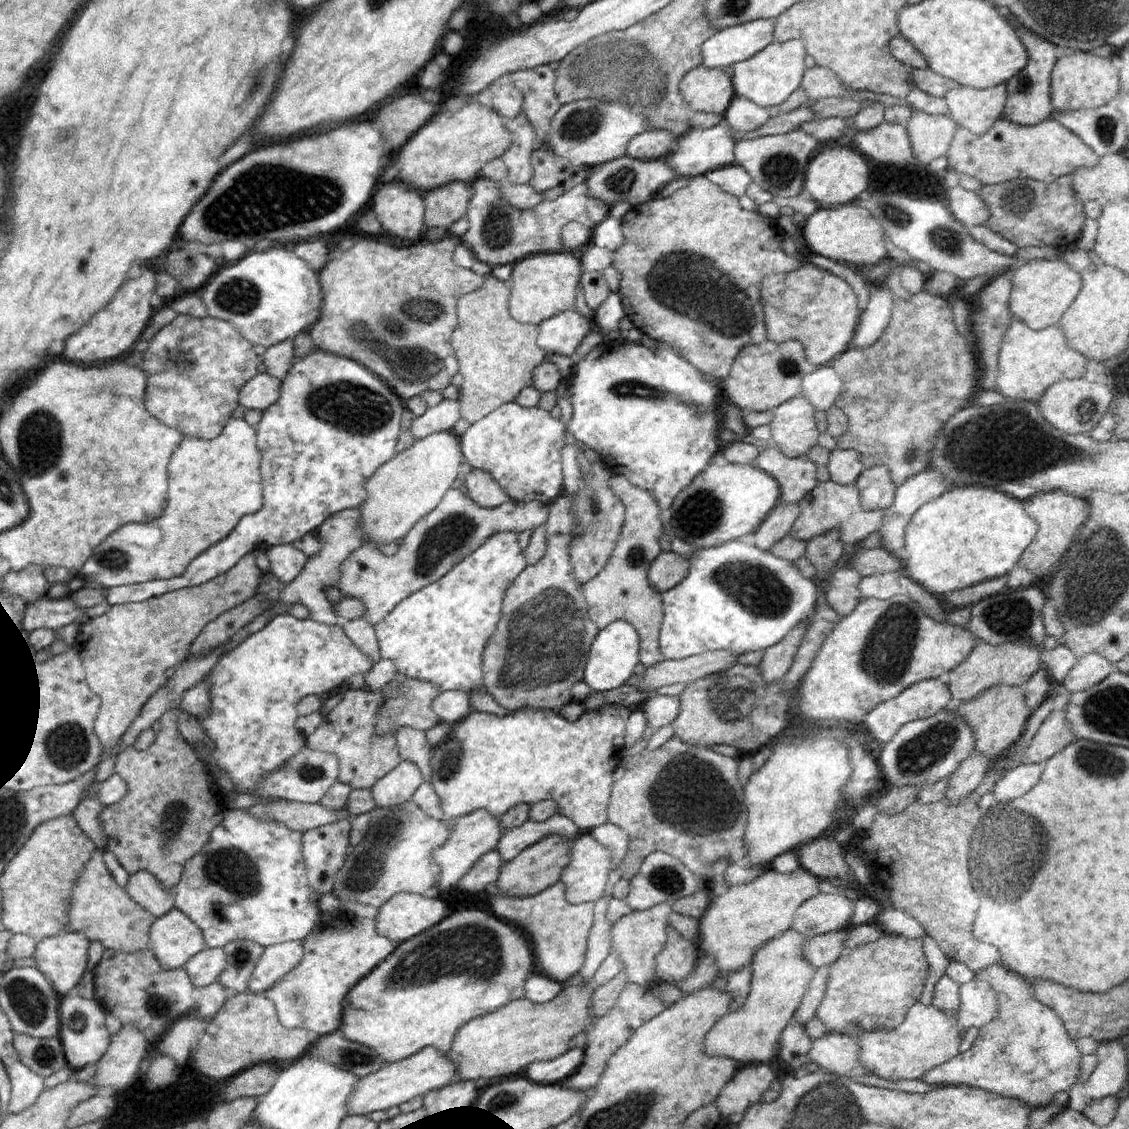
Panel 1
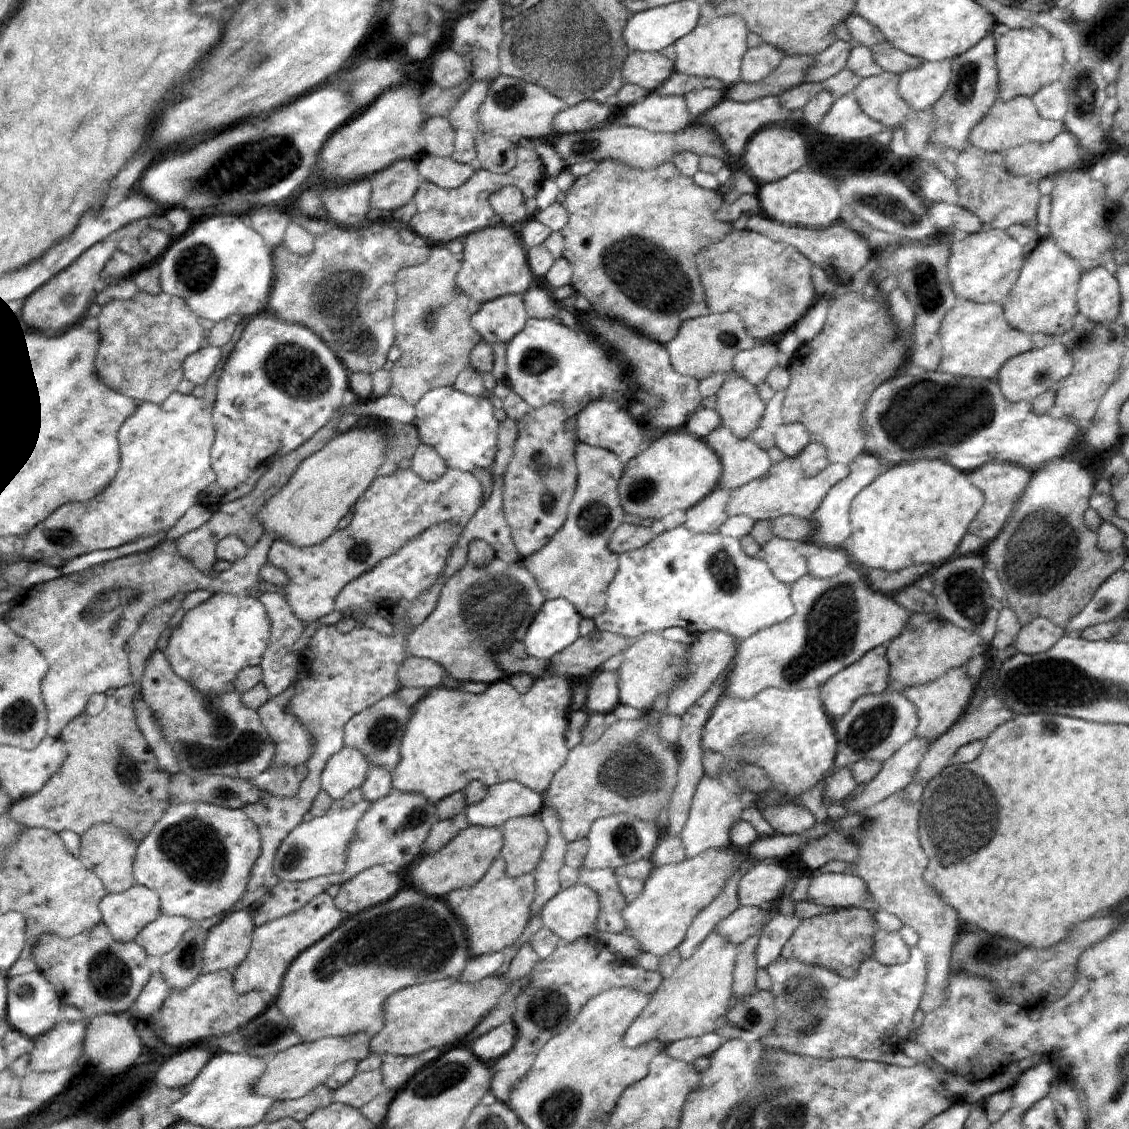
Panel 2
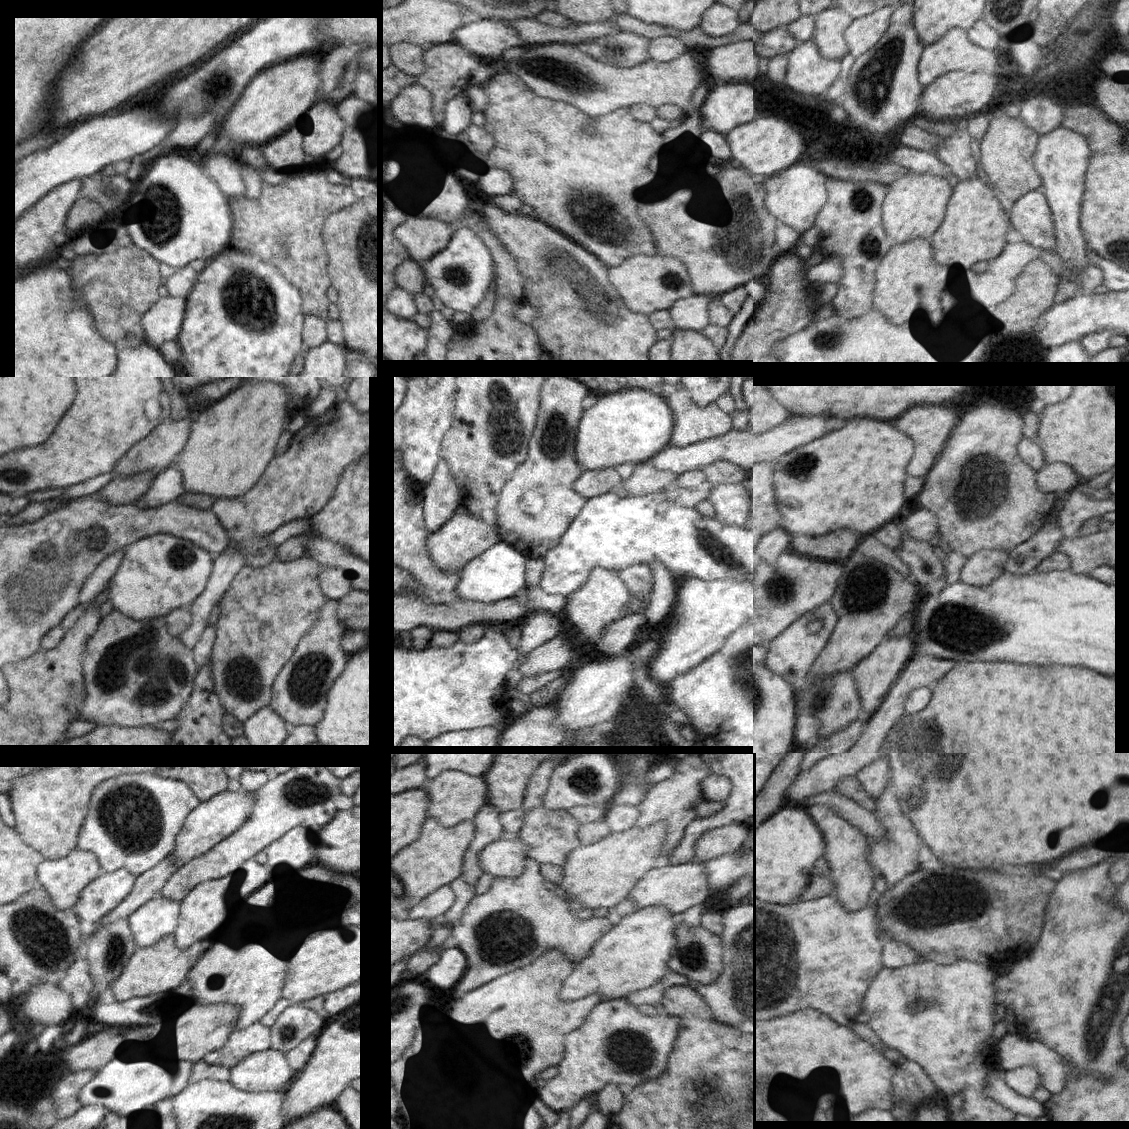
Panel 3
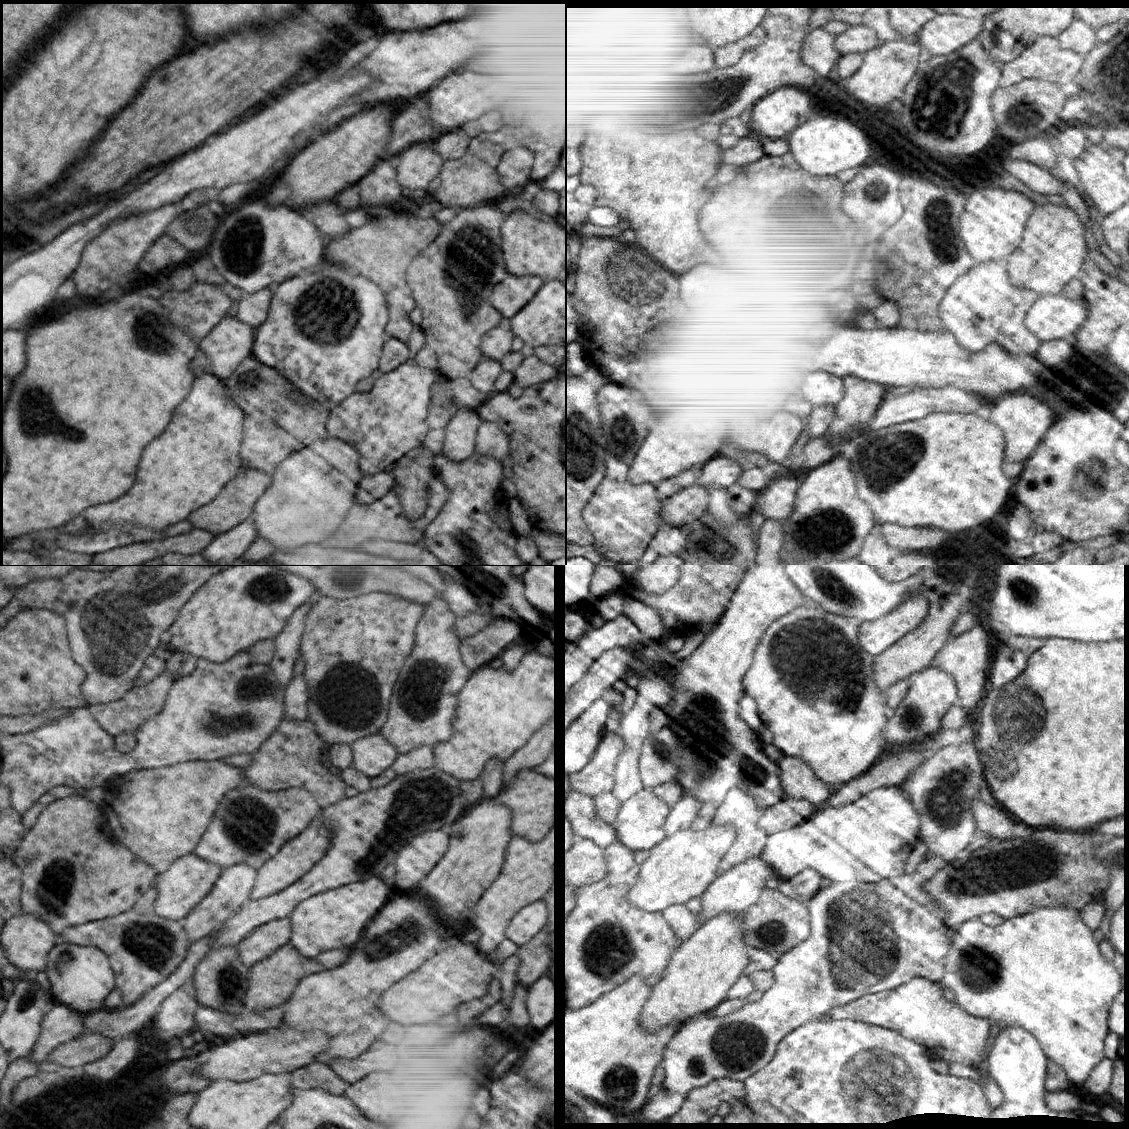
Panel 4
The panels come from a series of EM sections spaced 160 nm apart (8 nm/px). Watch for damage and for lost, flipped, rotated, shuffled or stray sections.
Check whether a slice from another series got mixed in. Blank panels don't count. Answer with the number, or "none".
none

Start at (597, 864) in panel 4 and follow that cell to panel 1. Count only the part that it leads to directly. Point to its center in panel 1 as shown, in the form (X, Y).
(639, 937)

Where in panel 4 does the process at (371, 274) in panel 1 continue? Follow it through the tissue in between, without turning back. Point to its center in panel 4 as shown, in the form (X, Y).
(381, 249)

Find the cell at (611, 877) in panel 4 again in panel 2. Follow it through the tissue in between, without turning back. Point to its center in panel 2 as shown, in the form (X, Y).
(562, 985)

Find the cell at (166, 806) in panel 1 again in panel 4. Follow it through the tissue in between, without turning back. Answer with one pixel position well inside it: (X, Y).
(142, 704)

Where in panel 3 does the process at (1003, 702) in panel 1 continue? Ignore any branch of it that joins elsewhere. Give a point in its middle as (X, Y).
(874, 676)

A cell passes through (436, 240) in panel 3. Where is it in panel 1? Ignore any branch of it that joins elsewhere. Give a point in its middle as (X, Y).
(562, 335)

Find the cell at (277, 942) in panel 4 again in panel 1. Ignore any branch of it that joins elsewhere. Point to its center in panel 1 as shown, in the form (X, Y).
(280, 959)

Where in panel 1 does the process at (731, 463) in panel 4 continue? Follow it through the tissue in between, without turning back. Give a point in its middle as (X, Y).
(830, 505)

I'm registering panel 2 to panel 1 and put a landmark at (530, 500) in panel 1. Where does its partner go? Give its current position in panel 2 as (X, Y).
(481, 469)

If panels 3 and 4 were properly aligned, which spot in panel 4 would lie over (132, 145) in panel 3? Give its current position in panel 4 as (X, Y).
(210, 177)

